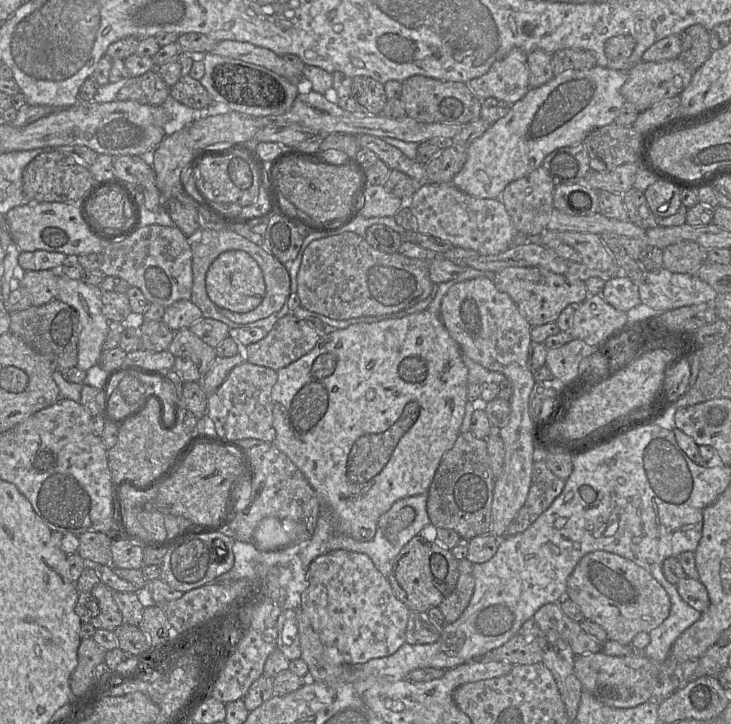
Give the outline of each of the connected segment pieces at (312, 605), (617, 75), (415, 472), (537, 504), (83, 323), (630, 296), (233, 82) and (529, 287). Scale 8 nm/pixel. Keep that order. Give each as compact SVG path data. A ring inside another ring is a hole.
M343 549L332 550L314 559L307 572L308 586L302 593L301 609L309 619L313 630L319 635L321 641L329 648L337 650L338 654L348 664L362 664L371 659L387 657L394 654L406 642L406 627L408 623L410 610L395 596L389 580L375 566L369 556L359 552L353 552Z
M595 65L588 70L566 70L544 85L530 88L523 98L512 104L504 117L491 124L469 145L467 160L453 177L453 185L476 198L499 198L510 182L542 166L544 158L554 150L583 142L593 130L613 123L626 103L621 94L621 87L626 79L627 71Z
M428 309L398 319L357 323L336 329L322 336L306 355L277 372L277 382L272 389L273 426L276 431L274 444L303 473L316 491L321 505L331 508L337 528L357 541L370 541L374 538L380 516L397 500L428 492L442 457L453 447L460 434L467 403L468 368L463 362L458 343L451 337L439 315Z
M545 461L534 462L527 499L507 527L504 537L525 531L561 494L564 486L565 480L557 477Z
M67 275L58 278L57 299L73 307L79 315L80 334L78 339L78 362L79 369L87 371L94 365L98 365L102 354L102 345L108 335L109 320L103 314L102 306L103 290L100 286L84 283L81 279L72 279Z
M618 275L607 280L602 297L615 309L623 312L641 303L638 285L626 275Z
M242 61L241 65L225 64L220 68L214 68L211 78L215 90L231 101L226 101L230 110L251 117L280 115L287 112L302 88L301 84L290 82L265 67L245 61Z
M508 267L495 272L494 275L496 288L511 297L531 326L556 322L568 305L584 302L588 292L585 281L573 276L556 274L542 267Z

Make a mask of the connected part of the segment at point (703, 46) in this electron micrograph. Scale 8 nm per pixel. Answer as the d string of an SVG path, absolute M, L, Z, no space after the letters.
M694 24L681 34L682 50L680 58L689 68L696 71L710 57L710 32L704 26Z

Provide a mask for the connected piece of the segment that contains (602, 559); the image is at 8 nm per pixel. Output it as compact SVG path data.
M602 550L590 552L578 562L567 580L566 598L579 606L586 619L600 625L606 631L608 640L623 645L631 644L638 633L649 633L658 627L670 613L668 594L649 572L631 560Z

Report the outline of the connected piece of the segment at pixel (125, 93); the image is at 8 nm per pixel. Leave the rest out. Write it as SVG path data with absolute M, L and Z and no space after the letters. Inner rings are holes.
M156 69L143 75L129 77L118 86L116 99L134 100L149 105L163 105L170 96L170 87Z

